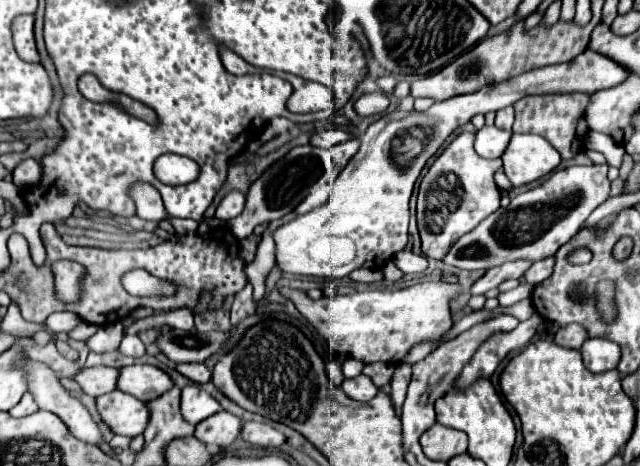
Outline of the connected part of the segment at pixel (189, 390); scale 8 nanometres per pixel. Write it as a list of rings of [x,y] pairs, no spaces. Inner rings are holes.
[[[190,384],[182,388],[182,416],[190,424],[198,424],[206,420],[208,416],[216,414],[222,410],[220,402],[212,398],[206,390],[202,390],[200,384]]]

